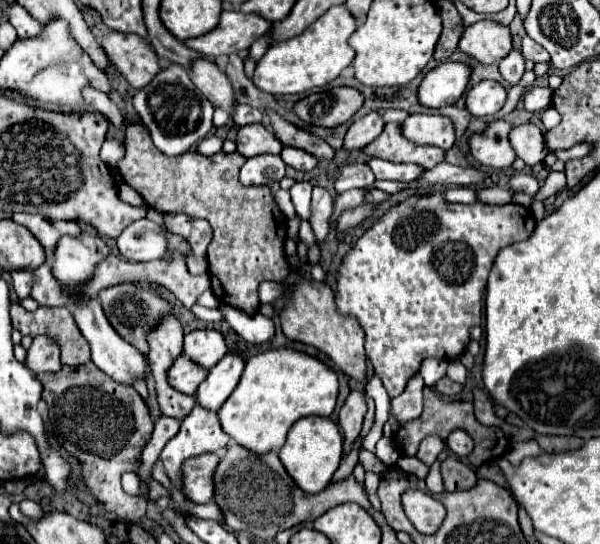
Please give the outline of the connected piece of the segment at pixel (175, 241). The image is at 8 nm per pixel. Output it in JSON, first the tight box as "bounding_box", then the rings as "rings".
{"bounding_box":[166,232,188,260],"rings":[[[166,232],[166,240],[168,240],[168,254],[166,254],[166,260],[170,258],[170,252],[172,250],[180,250],[182,252],[182,256],[188,256],[188,244],[186,244],[186,240],[182,240],[180,236],[174,236],[174,234],[170,234],[170,232]]]}

